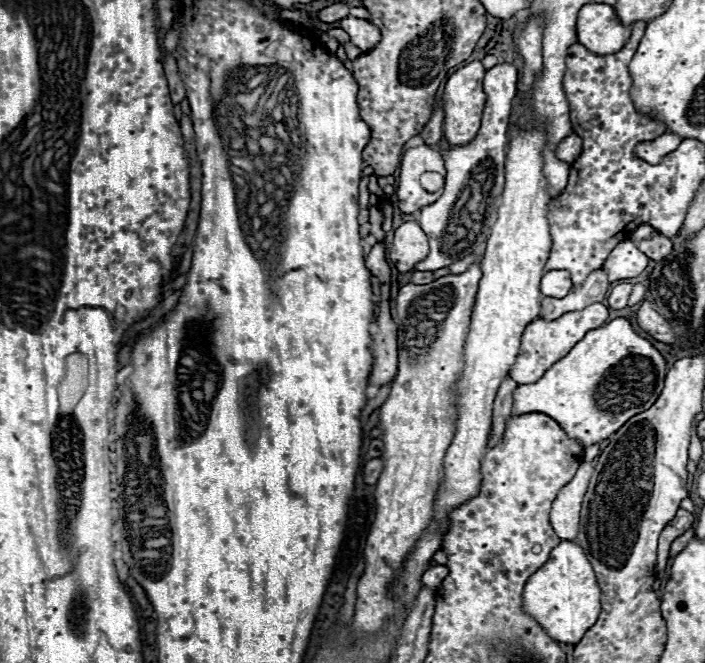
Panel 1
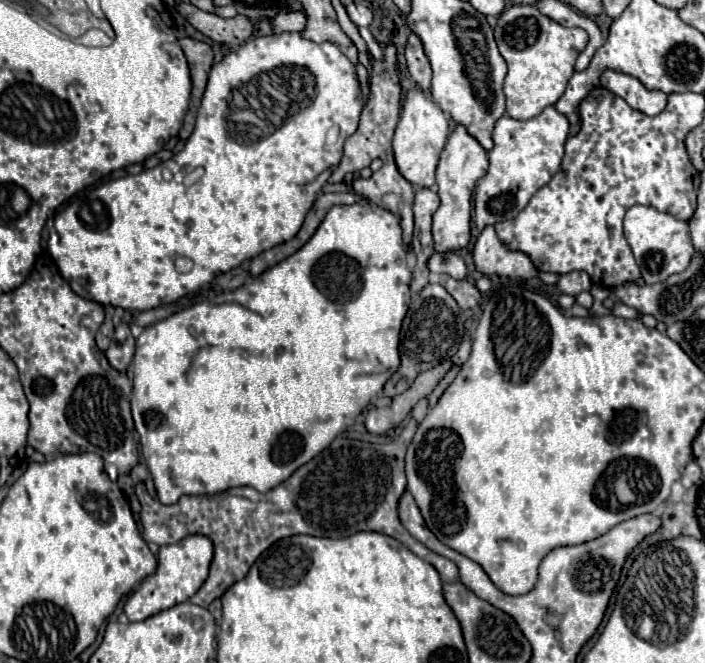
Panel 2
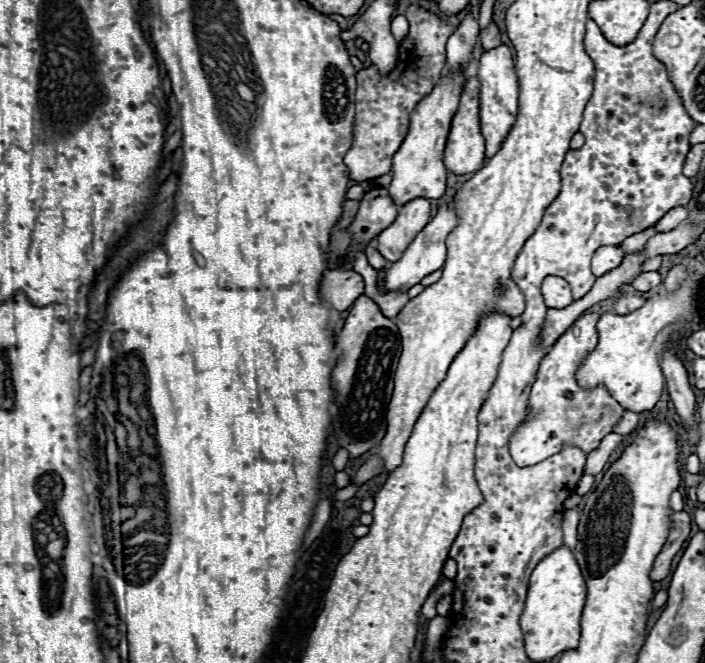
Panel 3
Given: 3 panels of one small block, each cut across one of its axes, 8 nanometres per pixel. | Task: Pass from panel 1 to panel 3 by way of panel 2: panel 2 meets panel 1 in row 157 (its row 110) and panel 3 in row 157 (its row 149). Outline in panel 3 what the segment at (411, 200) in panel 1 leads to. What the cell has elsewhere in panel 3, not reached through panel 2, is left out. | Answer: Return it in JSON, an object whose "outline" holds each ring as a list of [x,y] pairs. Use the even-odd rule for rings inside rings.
{"outline":[[[458,72],[456,76],[442,76],[440,82],[434,86],[432,94],[422,98],[418,106],[414,108],[410,116],[410,130],[404,138],[402,146],[392,158],[392,184],[388,186],[388,192],[396,206],[404,206],[406,202],[414,198],[442,198],[446,192],[446,168],[442,162],[446,138],[450,132],[450,120],[458,108],[458,98],[462,92],[466,76],[464,72]]]}

